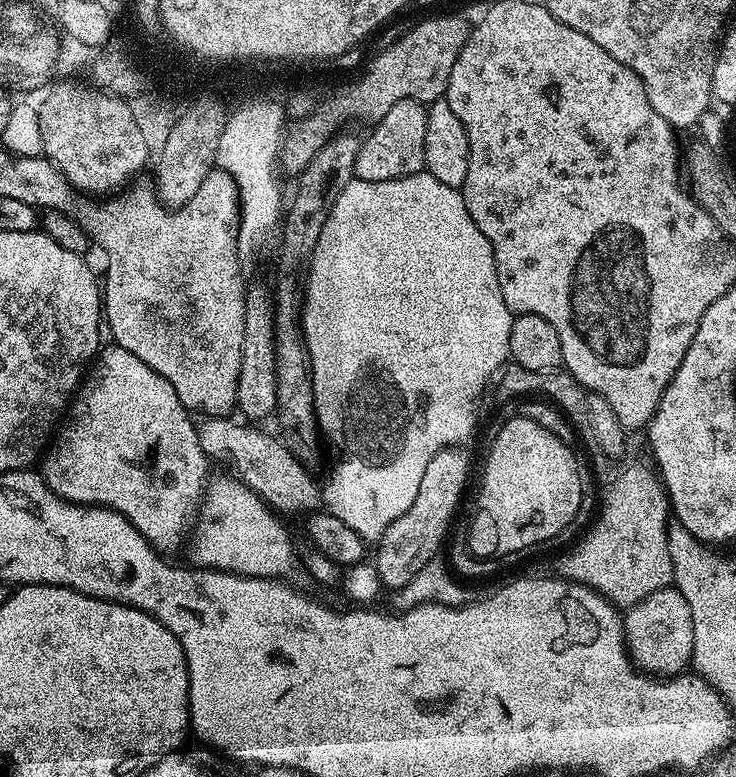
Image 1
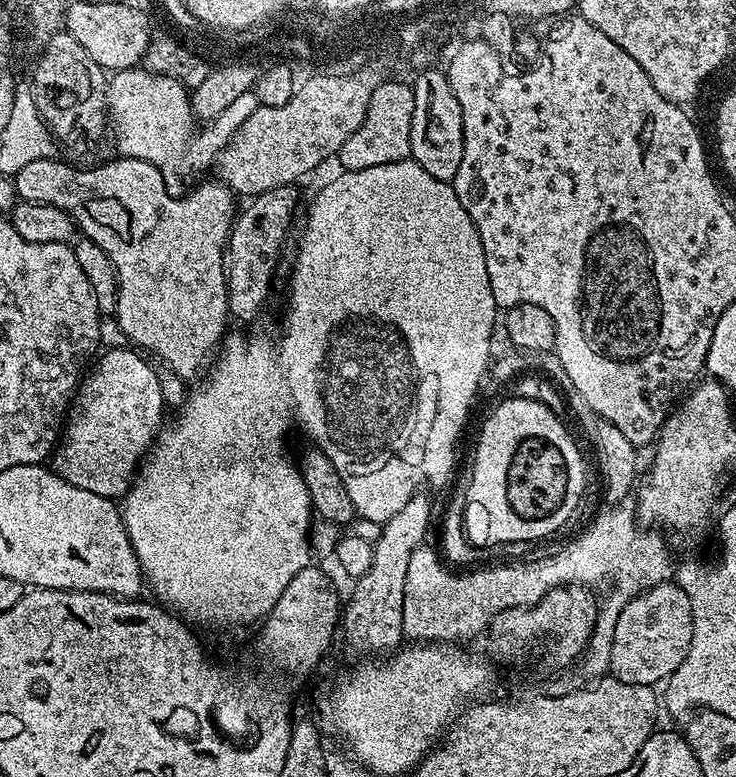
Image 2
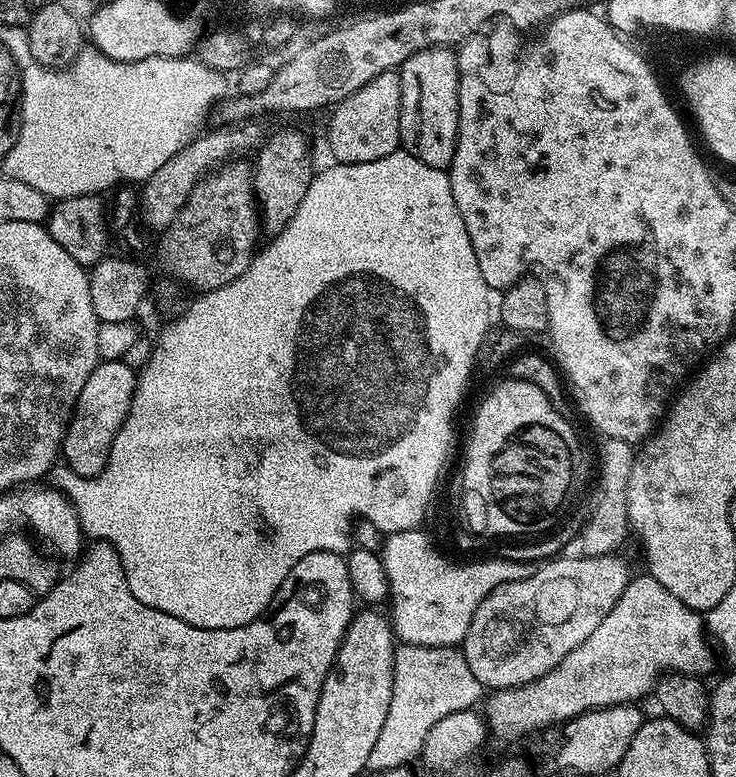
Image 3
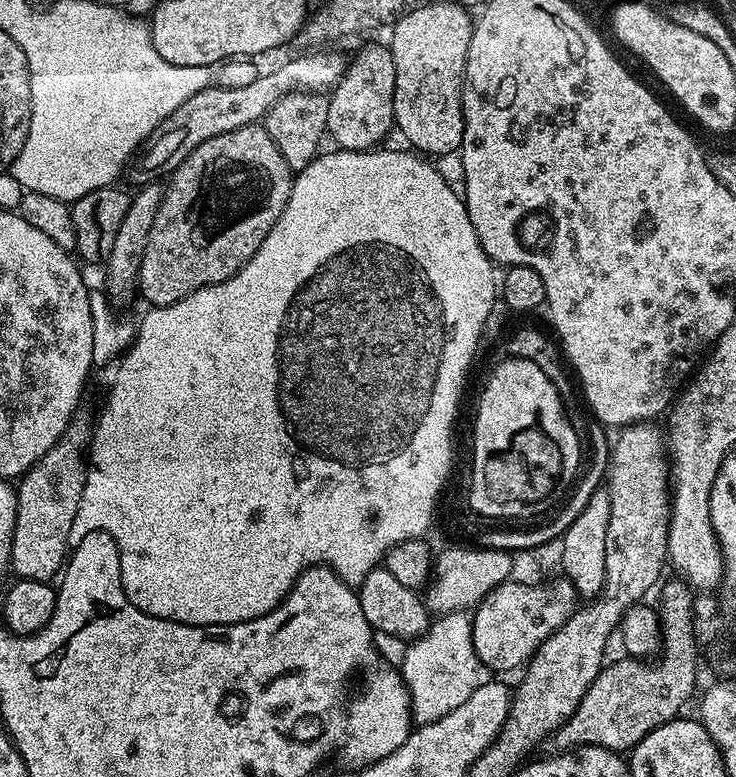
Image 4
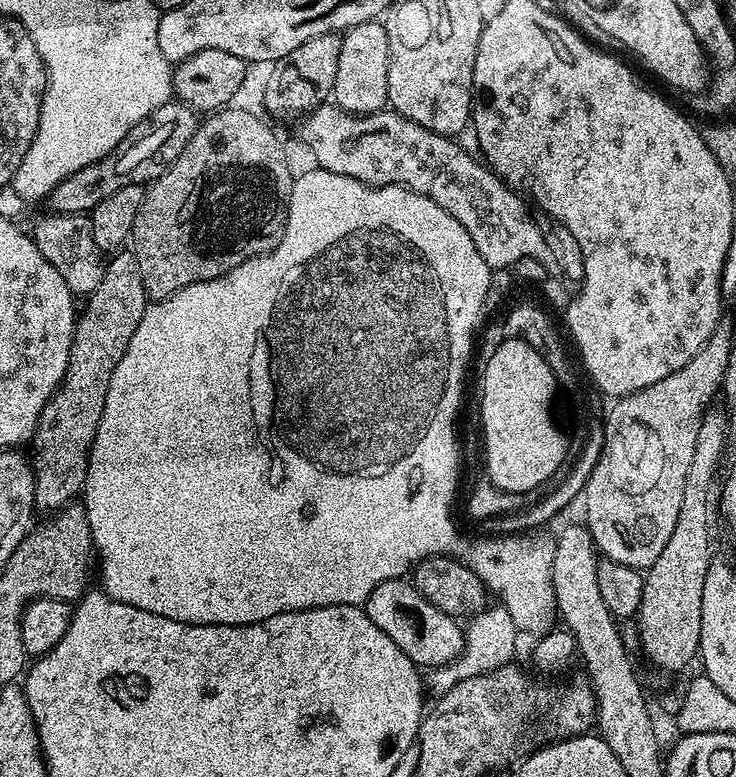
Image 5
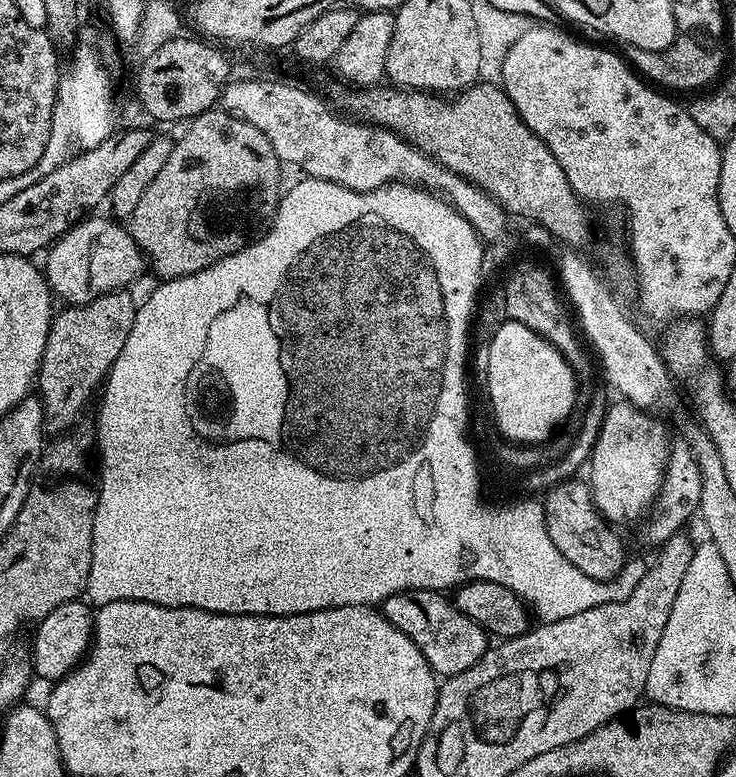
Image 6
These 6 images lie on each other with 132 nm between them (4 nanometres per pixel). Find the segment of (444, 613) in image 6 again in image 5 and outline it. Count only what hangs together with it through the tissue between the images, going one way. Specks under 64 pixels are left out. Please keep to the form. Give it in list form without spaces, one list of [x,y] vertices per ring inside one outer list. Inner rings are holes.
[[[411,579],[387,580],[374,586],[362,607],[370,622],[374,622],[374,626],[378,626],[378,630],[382,630],[382,634],[421,669],[443,668],[458,659],[464,648],[465,629],[461,621],[450,614],[442,614],[438,606],[430,606],[430,602],[418,594]]]

